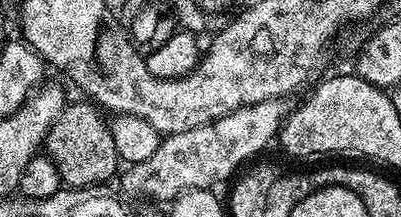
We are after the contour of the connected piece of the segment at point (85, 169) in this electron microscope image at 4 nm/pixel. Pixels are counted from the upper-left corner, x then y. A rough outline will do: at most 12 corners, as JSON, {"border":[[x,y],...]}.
{"border":[[92,101],[66,105],[43,145],[72,189],[121,164]]}

